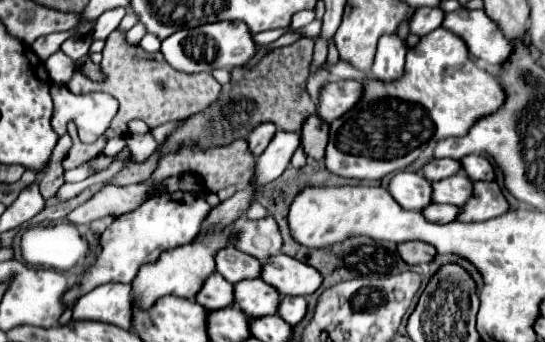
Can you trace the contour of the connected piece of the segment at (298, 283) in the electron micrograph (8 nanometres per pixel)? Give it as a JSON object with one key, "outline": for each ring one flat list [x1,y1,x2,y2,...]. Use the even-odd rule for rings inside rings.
{"outline":[[272,255,262,263,260,279,272,285,280,295,310,295,320,287,320,275,314,267,298,263,288,255]]}

